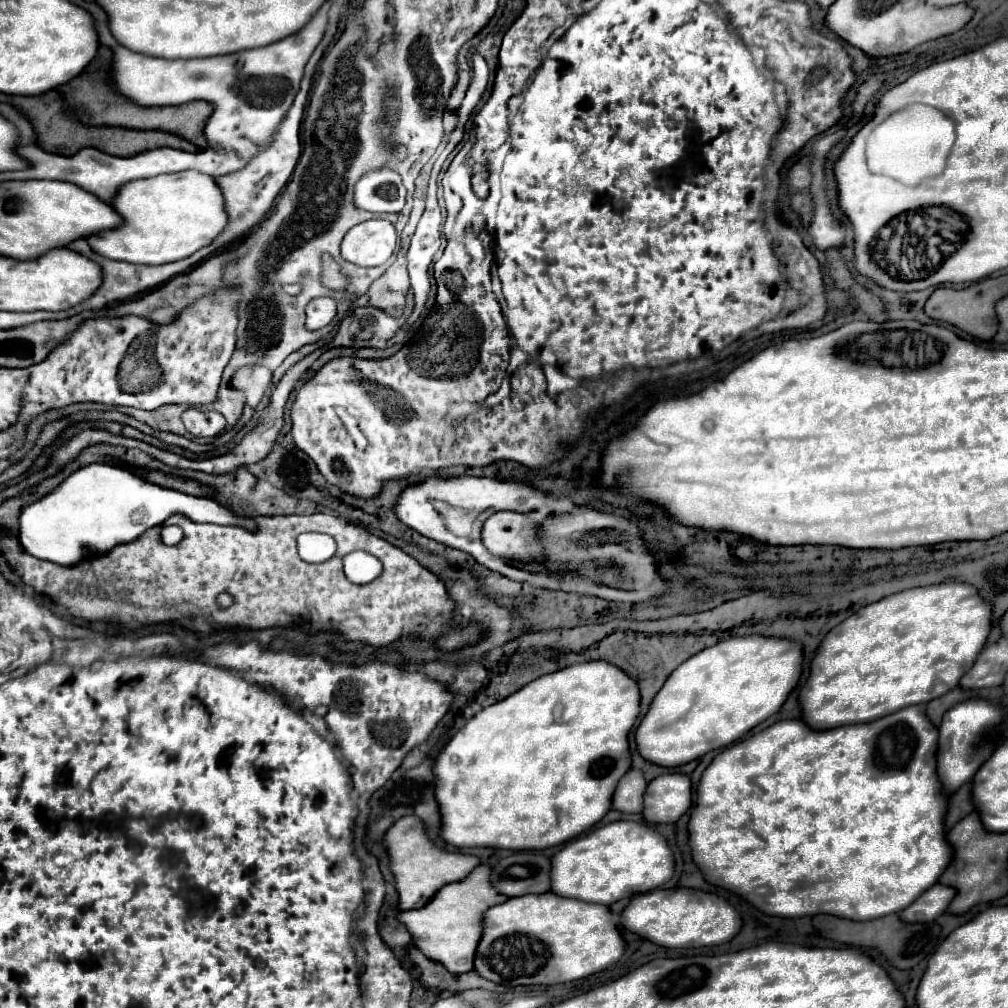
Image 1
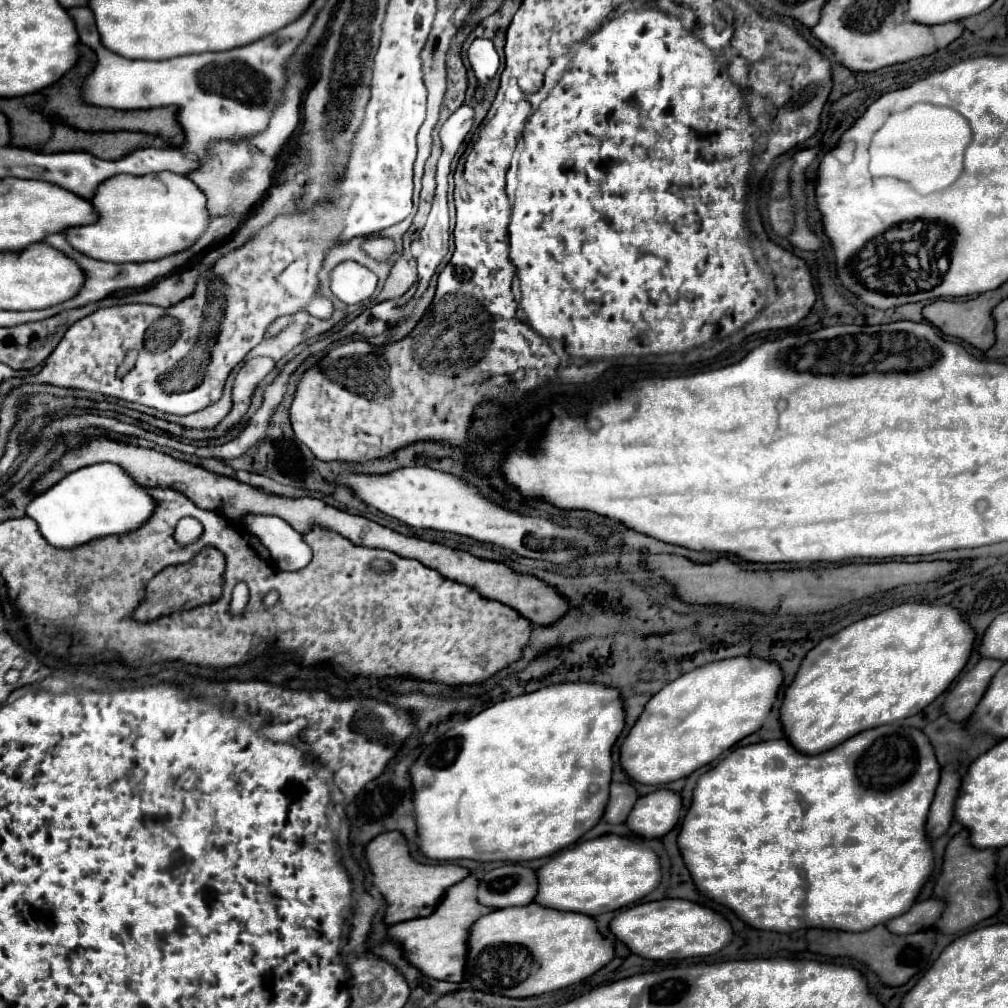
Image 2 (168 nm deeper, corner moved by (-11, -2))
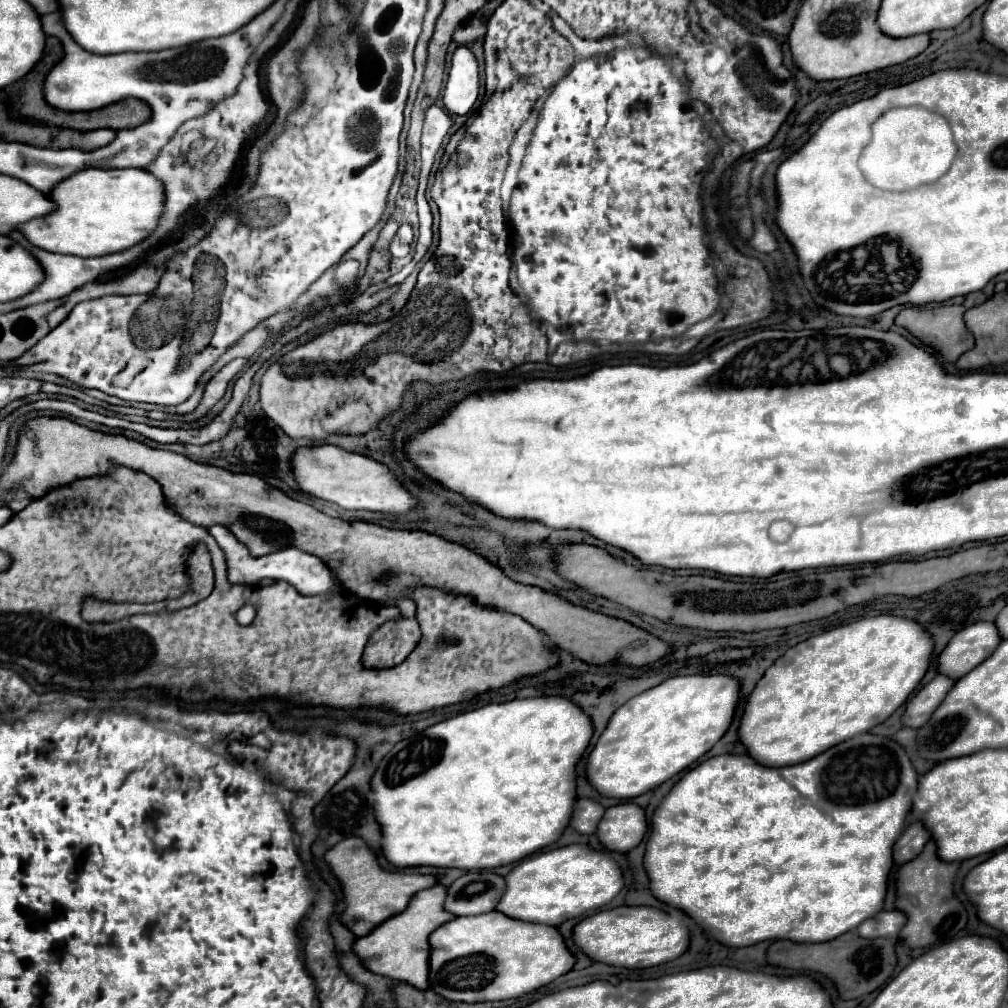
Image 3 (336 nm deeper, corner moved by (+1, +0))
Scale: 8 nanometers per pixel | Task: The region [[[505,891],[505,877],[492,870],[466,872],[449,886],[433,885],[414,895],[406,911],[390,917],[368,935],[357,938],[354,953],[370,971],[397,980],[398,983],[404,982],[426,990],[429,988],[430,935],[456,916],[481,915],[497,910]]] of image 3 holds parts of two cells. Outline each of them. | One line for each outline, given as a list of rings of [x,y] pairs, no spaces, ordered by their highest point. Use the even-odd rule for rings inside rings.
[[[492,870],[469,871],[447,886],[446,909],[456,916],[497,910],[506,891],[505,877]]]
[[[433,885],[412,897],[406,911],[390,917],[372,932],[354,942],[354,953],[363,966],[378,975],[410,984],[418,989],[429,988],[430,953],[429,938],[438,927],[456,917],[446,909],[447,886]]]

